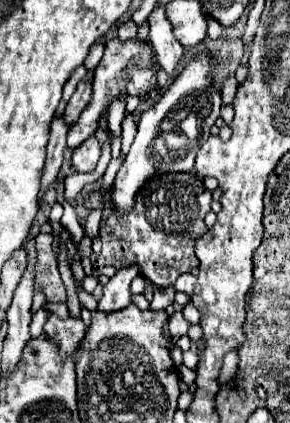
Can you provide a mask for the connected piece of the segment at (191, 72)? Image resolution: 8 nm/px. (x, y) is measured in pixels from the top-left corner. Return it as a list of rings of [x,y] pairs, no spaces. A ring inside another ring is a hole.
[[[196,56],[188,62],[188,66],[182,70],[182,74],[172,82],[172,86],[160,96],[160,100],[150,106],[138,120],[138,134],[132,142],[132,148],[122,164],[122,168],[116,174],[114,180],[114,192],[112,192],[112,204],[116,210],[116,216],[122,218],[130,208],[134,208],[136,194],[142,190],[142,186],[164,172],[192,172],[194,170],[194,158],[198,148],[202,146],[202,138],[208,140],[210,126],[220,116],[220,94],[210,86],[210,70],[214,62],[208,60],[208,56]],[[186,118],[196,118],[196,132],[188,138],[186,130],[182,128]]]

